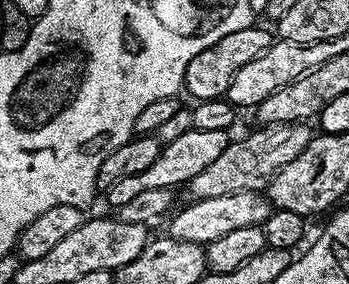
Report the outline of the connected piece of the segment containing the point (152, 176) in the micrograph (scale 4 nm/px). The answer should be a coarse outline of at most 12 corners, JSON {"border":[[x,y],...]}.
{"border":[[190,128],[157,162],[105,196],[117,210],[144,190],[178,189],[227,149],[227,132]]}

